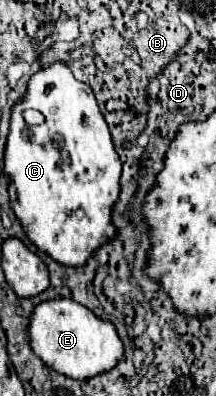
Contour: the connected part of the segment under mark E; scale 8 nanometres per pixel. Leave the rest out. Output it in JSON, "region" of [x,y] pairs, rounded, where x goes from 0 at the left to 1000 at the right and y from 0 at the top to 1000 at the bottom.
{"region":[[[222,758],[157,778],[139,808],[139,869],[204,919],[296,949],[407,960],[537,929],[574,899],[574,869],[519,813],[435,798],[435,788],[343,758]]]}

